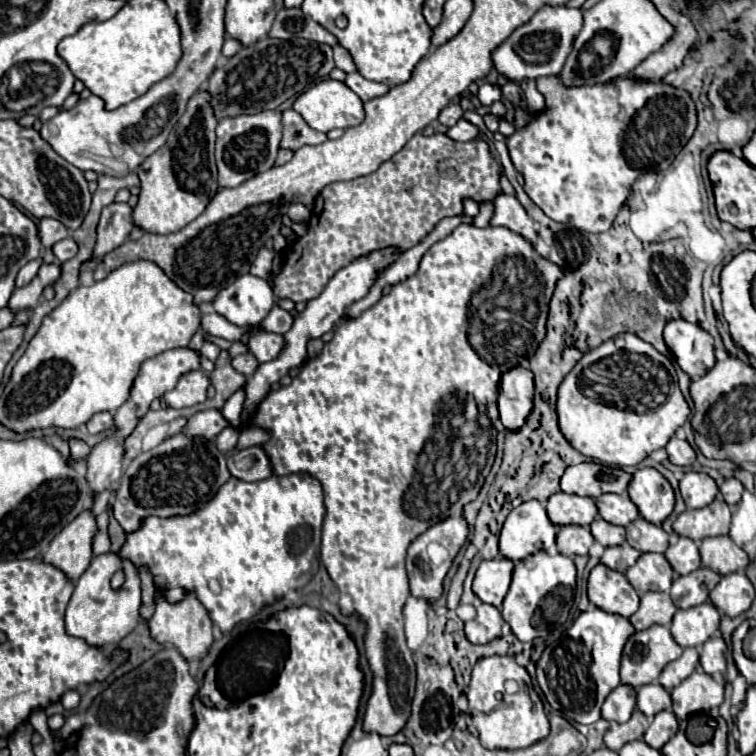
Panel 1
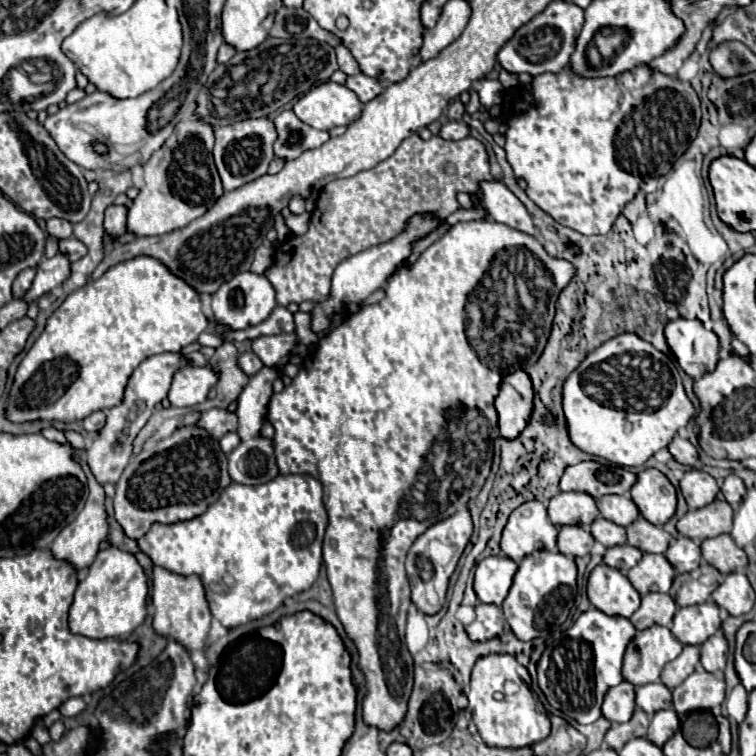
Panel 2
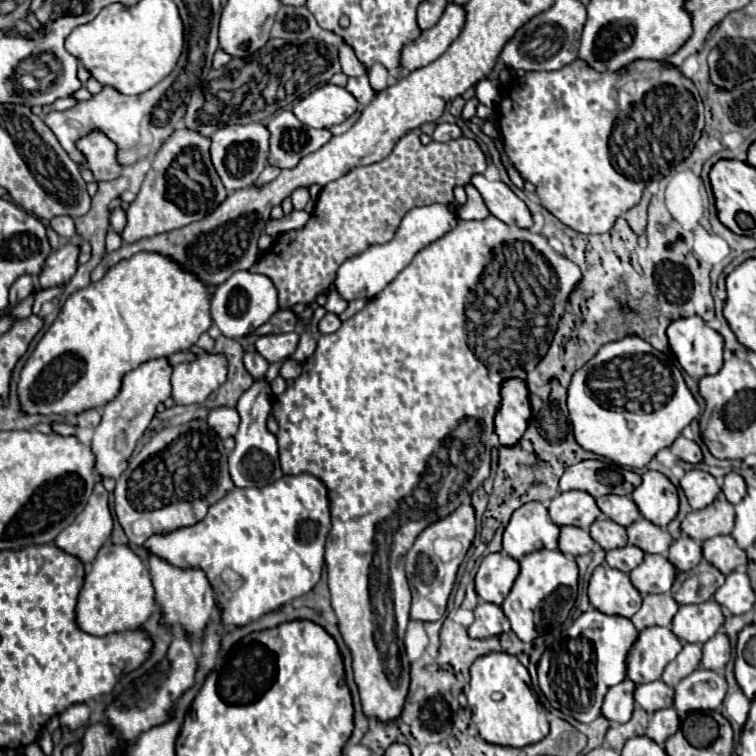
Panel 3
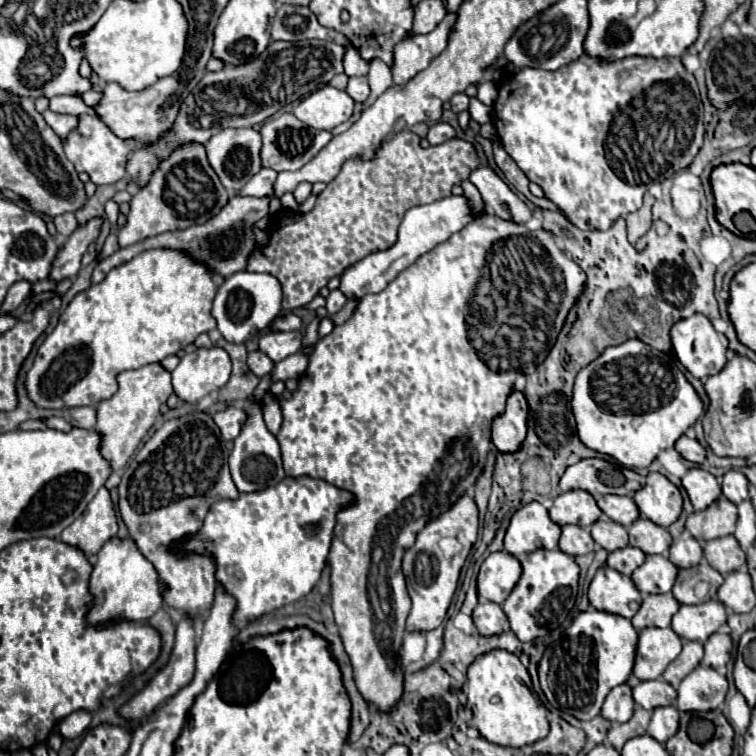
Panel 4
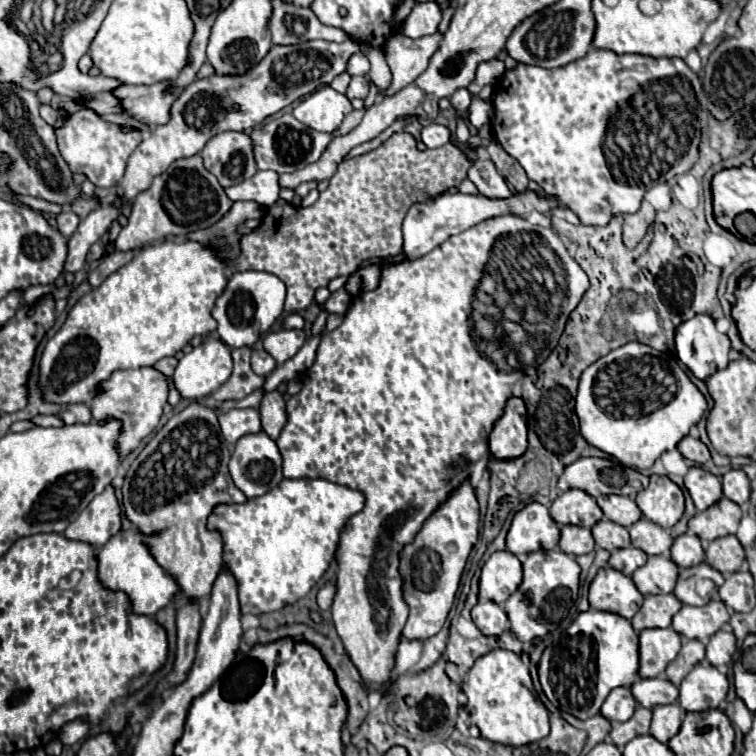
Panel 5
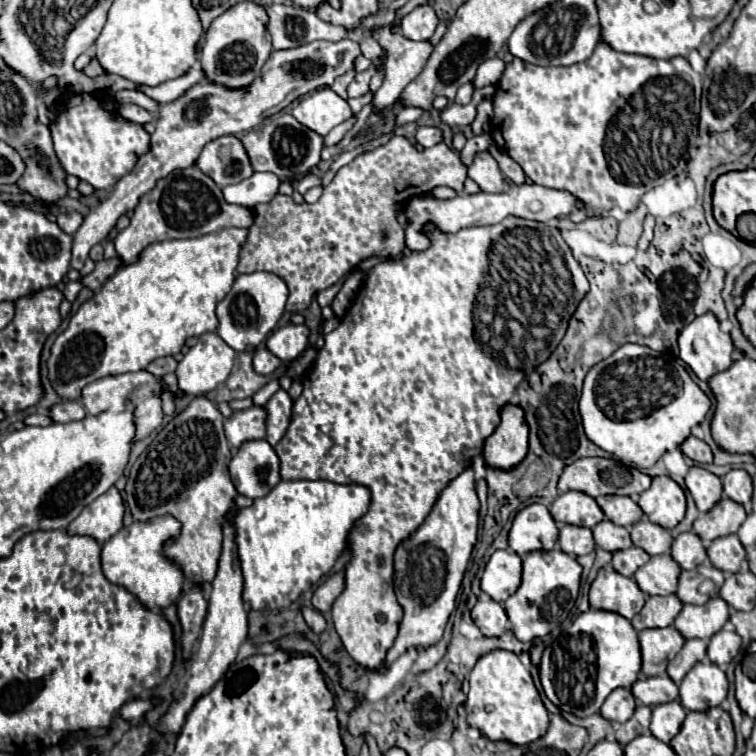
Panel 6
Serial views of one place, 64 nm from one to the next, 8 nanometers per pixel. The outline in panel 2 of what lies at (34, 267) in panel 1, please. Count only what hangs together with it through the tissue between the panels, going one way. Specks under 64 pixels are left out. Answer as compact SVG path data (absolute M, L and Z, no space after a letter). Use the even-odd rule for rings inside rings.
M32 268L22 270L22 272L18 274L18 278L16 278L14 284L12 284L12 294L14 294L14 298L22 298L22 296L30 290L32 280L34 280L34 274L36 274L36 270L32 270Z

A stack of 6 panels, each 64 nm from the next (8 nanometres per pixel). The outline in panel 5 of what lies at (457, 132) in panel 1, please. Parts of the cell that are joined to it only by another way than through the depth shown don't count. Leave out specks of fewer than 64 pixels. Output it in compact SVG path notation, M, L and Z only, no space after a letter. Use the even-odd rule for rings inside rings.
M428 124L422 128L422 142L428 148L438 148L442 144L446 144L450 140L450 132L448 128L440 126L440 124Z

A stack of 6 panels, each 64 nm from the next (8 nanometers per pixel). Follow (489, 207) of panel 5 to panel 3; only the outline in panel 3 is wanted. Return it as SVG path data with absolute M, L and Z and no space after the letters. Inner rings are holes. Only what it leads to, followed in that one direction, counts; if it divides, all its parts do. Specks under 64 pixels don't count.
M434 204L434 206L420 206L410 210L404 218L402 224L396 232L396 236L382 246L370 246L366 252L346 260L340 270L338 276L334 280L338 294L350 302L356 298L372 298L378 292L382 292L410 262L412 258L424 250L426 246L430 246L432 242L436 242L438 238L442 238L444 234L448 234L454 226L458 224L458 212L456 208L450 208L446 204Z

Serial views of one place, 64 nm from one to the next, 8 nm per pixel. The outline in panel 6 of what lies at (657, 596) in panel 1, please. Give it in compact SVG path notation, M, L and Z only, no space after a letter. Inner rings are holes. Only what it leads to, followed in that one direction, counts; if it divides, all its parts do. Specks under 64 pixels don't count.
M676 594L650 596L644 608L632 618L632 626L638 632L646 628L666 628L676 620L680 610L682 610L682 602Z

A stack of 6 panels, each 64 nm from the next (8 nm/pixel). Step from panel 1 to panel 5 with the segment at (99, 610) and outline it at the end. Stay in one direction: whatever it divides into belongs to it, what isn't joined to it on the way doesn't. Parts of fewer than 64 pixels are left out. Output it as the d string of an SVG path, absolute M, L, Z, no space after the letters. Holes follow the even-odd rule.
M138 528L120 530L98 550L98 578L112 590L122 590L128 594L136 614L152 616L166 604L170 604L178 592L178 582L158 566L150 546L144 542L144 536Z

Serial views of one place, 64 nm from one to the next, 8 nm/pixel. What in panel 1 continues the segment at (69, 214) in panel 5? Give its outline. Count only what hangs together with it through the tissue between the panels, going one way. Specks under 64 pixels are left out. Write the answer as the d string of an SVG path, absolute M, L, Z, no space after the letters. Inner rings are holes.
M42 218L40 226L38 226L38 232L40 232L40 238L42 238L44 246L54 246L56 242L68 238L68 234L70 234L66 230L66 226L62 226L62 222L58 222L54 218Z

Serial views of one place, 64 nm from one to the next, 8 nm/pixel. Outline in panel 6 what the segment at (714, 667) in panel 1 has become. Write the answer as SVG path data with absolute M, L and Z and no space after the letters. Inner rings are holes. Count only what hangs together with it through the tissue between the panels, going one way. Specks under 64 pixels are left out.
M720 630L708 642L708 658L714 664L722 666L728 664L734 656L738 656L740 648L742 648L742 638L736 632Z

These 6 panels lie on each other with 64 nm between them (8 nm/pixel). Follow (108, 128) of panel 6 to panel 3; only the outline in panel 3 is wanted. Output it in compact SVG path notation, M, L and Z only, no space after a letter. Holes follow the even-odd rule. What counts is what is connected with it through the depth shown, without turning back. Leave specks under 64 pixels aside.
M90 130L90 134L78 138L76 146L86 158L80 168L90 170L96 182L108 182L122 176L124 166L118 162L118 146L100 130Z

